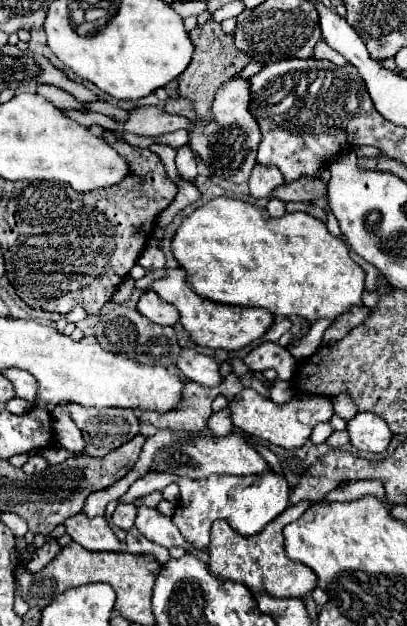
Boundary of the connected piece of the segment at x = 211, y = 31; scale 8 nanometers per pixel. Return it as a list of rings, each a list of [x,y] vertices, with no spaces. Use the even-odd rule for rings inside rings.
[[[212,18],[202,28],[194,28],[190,32],[190,40],[194,44],[194,56],[192,56],[190,66],[180,76],[178,94],[182,98],[186,98],[188,102],[192,102],[192,108],[198,114],[198,118],[204,120],[204,124],[208,124],[210,118],[212,118],[212,102],[214,102],[216,90],[226,80],[230,80],[236,72],[240,72],[240,68],[244,68],[244,64],[248,64],[250,60],[248,60],[248,56],[244,52],[240,52],[234,46],[232,34],[224,34],[220,30],[220,24],[214,22]]]

